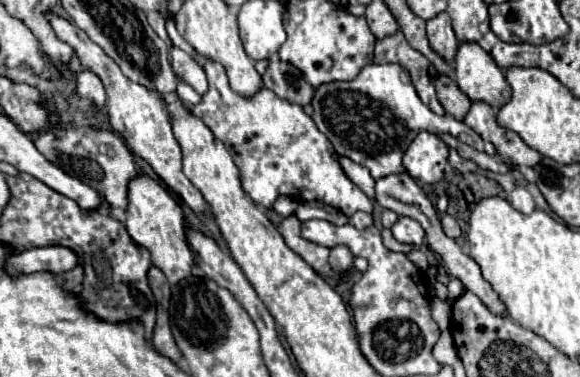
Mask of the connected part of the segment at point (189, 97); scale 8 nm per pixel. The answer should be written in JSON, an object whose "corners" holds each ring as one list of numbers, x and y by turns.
{"corners":[[177,81,177,95,179,95,187,105,195,105,195,103,199,103,199,99,201,99,201,95,195,93,193,87,187,85,187,83,183,83,183,81]]}

